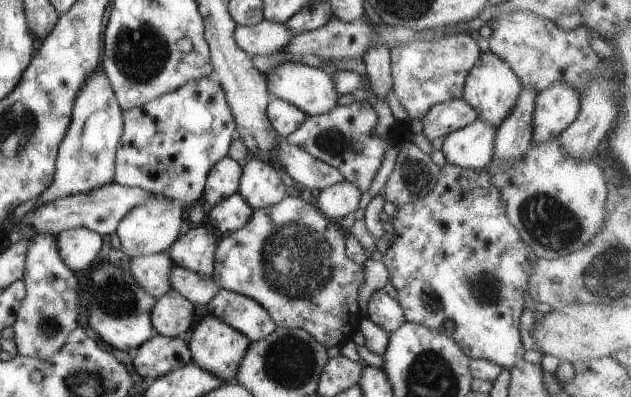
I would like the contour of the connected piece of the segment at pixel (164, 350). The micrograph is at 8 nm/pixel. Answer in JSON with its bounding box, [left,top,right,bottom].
[132,333,192,380]

